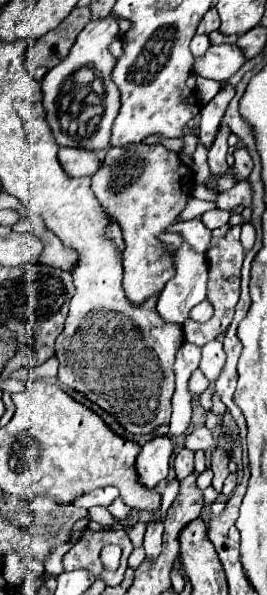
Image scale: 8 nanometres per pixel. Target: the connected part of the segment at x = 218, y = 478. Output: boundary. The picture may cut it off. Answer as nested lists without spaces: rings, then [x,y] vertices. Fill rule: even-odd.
[[[216,447],[212,451],[212,459],[210,459],[210,469],[214,471],[214,479],[212,479],[212,487],[222,493],[222,485],[224,485],[224,479],[228,477],[228,461],[230,461],[230,455],[228,451],[224,451],[222,447]]]

